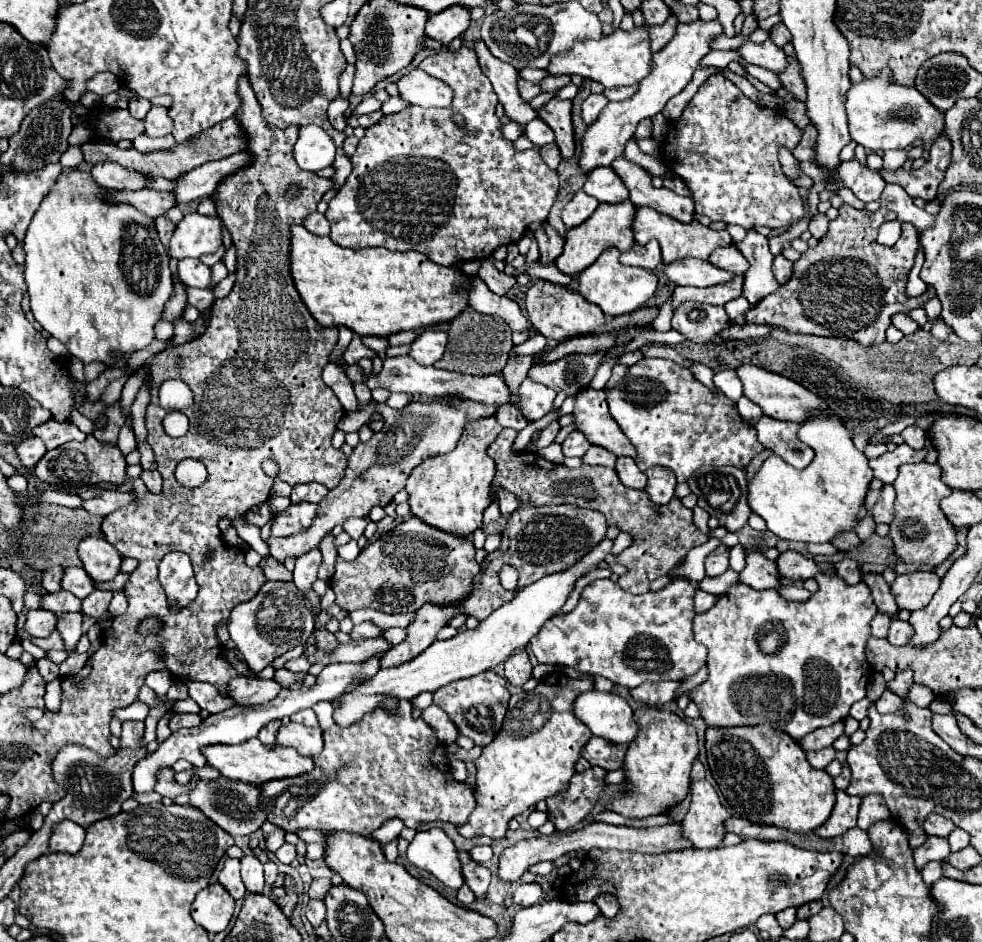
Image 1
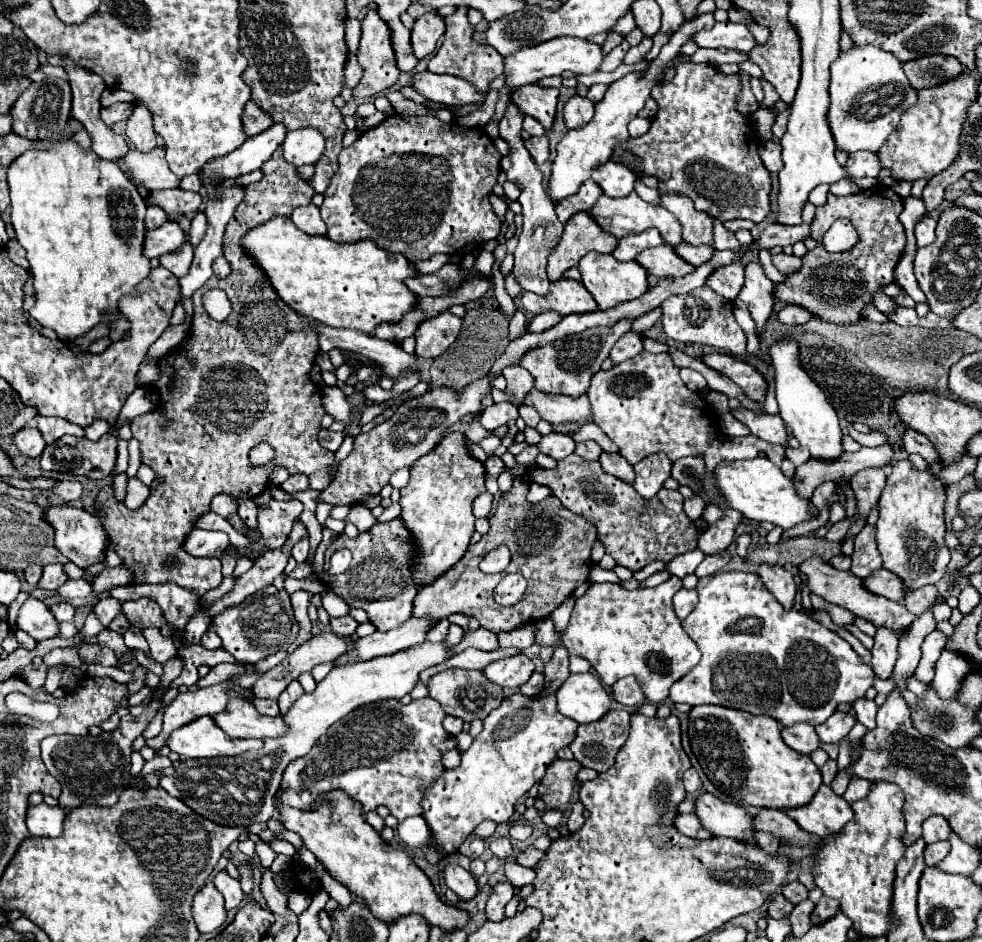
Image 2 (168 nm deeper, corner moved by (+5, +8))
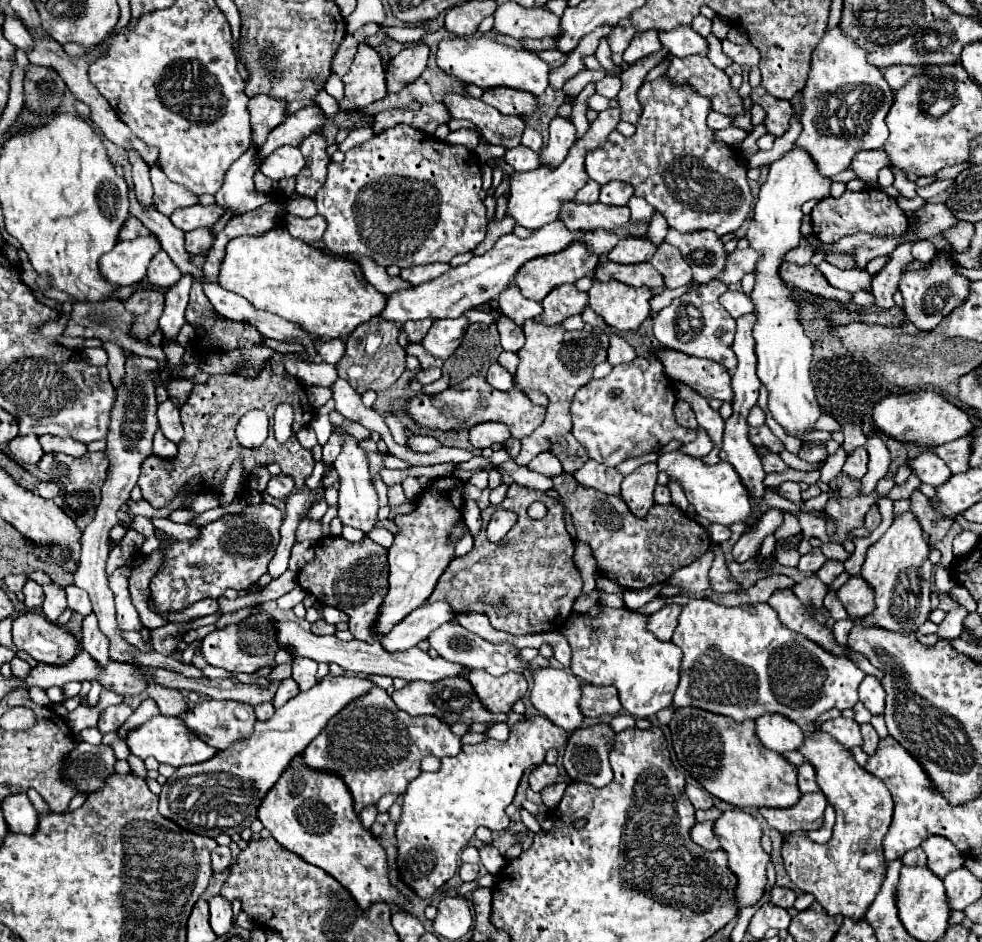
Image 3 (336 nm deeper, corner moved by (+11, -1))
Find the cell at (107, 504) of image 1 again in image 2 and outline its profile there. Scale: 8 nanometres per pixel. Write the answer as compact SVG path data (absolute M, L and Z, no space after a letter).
M61 479L61 483L55 487L55 493L59 497L63 497L65 501L77 501L83 493L83 485L79 481L71 481L71 479Z

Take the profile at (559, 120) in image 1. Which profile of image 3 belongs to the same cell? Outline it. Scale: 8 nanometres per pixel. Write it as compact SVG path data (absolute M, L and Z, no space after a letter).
M489 88L483 92L481 100L493 108L497 108L503 114L531 114L537 110L535 96L523 92L523 90L513 90L513 88Z

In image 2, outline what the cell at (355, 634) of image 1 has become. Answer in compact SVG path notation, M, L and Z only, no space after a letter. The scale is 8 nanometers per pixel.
M345 615L345 617L331 619L329 627L331 627L331 631L333 631L335 635L341 635L341 637L351 637L351 635L355 633L355 629L359 627L359 623L357 623L353 617Z

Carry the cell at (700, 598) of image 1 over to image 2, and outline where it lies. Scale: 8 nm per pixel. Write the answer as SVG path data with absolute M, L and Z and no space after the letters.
M681 589L681 591L677 591L677 595L673 597L673 607L675 607L677 617L685 619L695 609L697 601L699 601L697 589Z

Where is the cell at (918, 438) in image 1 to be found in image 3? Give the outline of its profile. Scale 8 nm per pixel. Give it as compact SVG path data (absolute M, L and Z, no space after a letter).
M925 452L923 456L917 456L911 462L911 466L919 476L919 480L931 486L945 484L951 476L951 470L947 468L947 464L943 464L943 460L939 460L939 456L935 456L933 452Z

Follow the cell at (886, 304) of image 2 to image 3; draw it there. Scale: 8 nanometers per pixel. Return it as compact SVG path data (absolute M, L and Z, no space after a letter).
M783 262L781 278L783 278L785 284L789 284L797 290L805 290L805 292L811 292L811 294L827 298L827 300L835 300L835 302L843 302L843 304L847 304L851 300L849 292L833 288L827 282L827 278L819 272L819 268L813 266L813 264Z

